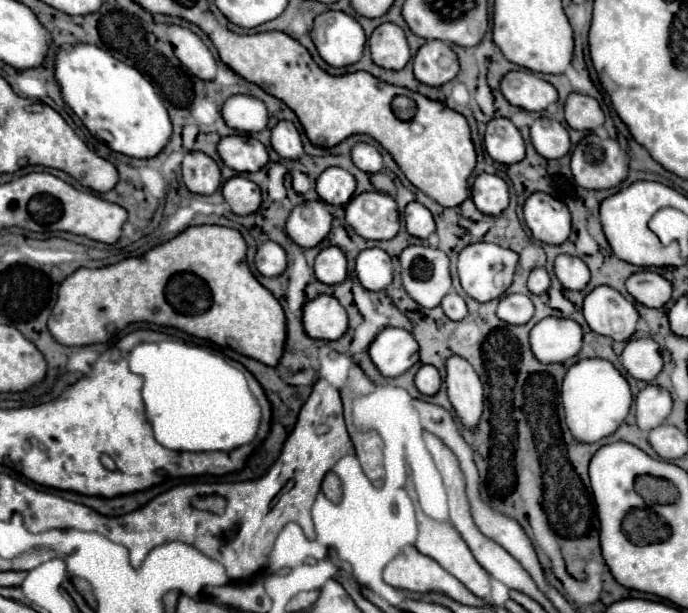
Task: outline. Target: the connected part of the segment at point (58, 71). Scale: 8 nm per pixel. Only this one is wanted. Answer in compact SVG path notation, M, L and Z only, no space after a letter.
M78 43L70 49L60 47L54 57L54 77L66 105L80 117L92 135L108 131L110 135L106 137L116 141L112 145L114 151L128 157L148 159L158 155L168 143L172 123L153 83L134 67L114 59L108 51L90 43Z

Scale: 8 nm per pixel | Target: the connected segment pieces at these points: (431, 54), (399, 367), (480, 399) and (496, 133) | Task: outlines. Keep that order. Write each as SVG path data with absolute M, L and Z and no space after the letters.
M444 41L424 43L414 57L414 75L426 85L444 85L458 73L458 57Z
M386 327L370 345L370 357L384 377L398 377L406 373L416 363L416 355L418 343L406 329Z
M462 357L446 361L448 399L454 407L456 419L470 431L478 431L478 421L484 407L484 389L472 365Z
M494 117L484 133L484 147L488 155L504 165L512 165L524 159L524 139L510 119Z

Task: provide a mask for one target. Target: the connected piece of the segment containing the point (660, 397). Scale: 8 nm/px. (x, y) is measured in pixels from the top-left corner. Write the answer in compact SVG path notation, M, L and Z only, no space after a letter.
M646 385L636 397L636 423L642 431L650 431L666 423L670 411L670 393L658 385Z

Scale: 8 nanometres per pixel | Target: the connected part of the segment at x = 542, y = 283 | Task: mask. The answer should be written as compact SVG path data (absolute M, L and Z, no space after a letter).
M544 267L532 269L532 273L528 277L528 289L538 295L538 293L544 293L548 289L548 285L550 285L550 277L548 277L546 269Z

